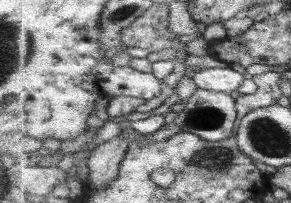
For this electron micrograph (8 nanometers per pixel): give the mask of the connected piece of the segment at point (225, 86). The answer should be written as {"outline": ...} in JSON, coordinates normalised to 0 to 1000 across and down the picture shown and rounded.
{"outline":[[[790,325],[780,335],[701,335],[663,379],[694,438],[797,458],[821,448],[828,419],[845,399],[838,365],[808,350]]]}

